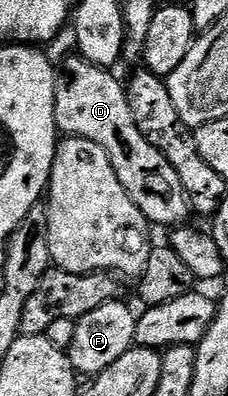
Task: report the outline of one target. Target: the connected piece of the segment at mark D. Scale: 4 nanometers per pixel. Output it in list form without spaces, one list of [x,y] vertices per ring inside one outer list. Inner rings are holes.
[[[79,56],[63,59],[62,73],[56,79],[56,124],[59,133],[74,138],[94,140],[110,156],[122,188],[138,204],[149,223],[176,228],[187,223],[190,199],[174,172],[174,164],[138,132],[134,112],[130,112],[128,91],[123,81],[112,75],[111,69],[95,66]]]

